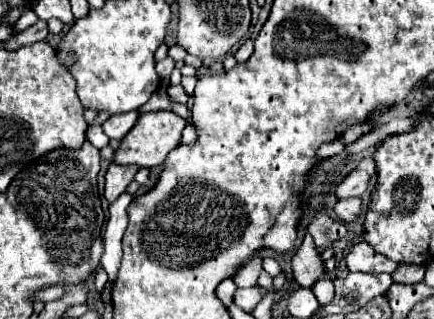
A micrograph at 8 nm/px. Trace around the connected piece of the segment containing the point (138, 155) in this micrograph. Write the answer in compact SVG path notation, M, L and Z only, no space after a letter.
M160 110L160 112L146 112L138 116L136 126L120 140L118 150L114 152L114 164L136 164L140 168L154 168L160 166L168 152L174 150L180 144L182 130L186 126L186 120L182 120L178 114Z

